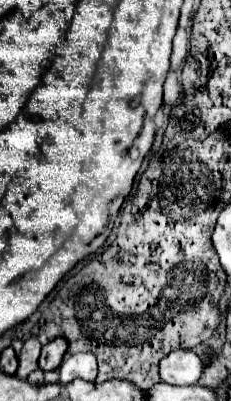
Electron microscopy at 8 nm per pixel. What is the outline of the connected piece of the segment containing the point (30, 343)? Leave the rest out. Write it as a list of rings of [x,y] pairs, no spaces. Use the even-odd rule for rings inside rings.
[[[31,337],[23,343],[23,349],[19,353],[19,369],[17,369],[19,379],[25,379],[31,371],[35,371],[39,367],[37,365],[39,351],[41,351],[41,343],[35,337]]]

